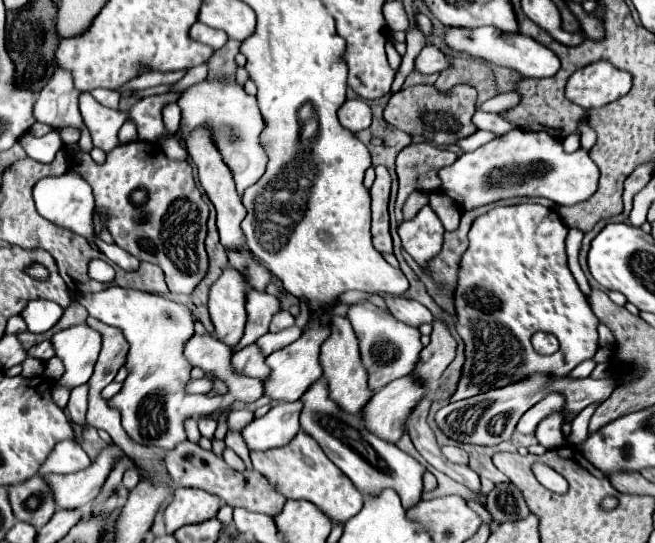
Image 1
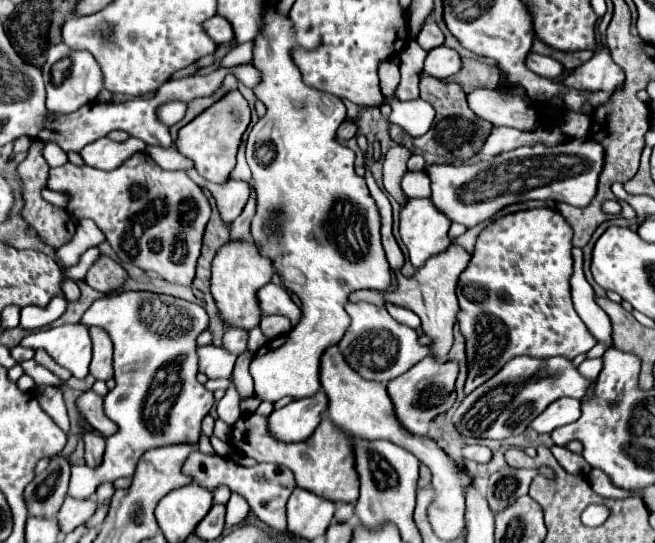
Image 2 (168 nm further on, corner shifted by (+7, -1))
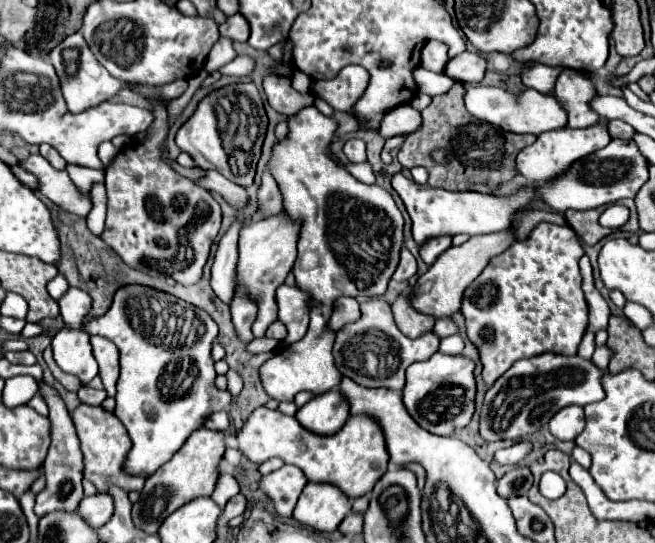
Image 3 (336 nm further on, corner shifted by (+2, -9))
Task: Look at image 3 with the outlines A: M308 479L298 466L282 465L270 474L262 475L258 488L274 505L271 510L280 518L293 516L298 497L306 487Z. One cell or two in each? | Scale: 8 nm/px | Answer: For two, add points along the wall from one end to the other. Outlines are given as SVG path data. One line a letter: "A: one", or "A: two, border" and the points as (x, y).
A: one

